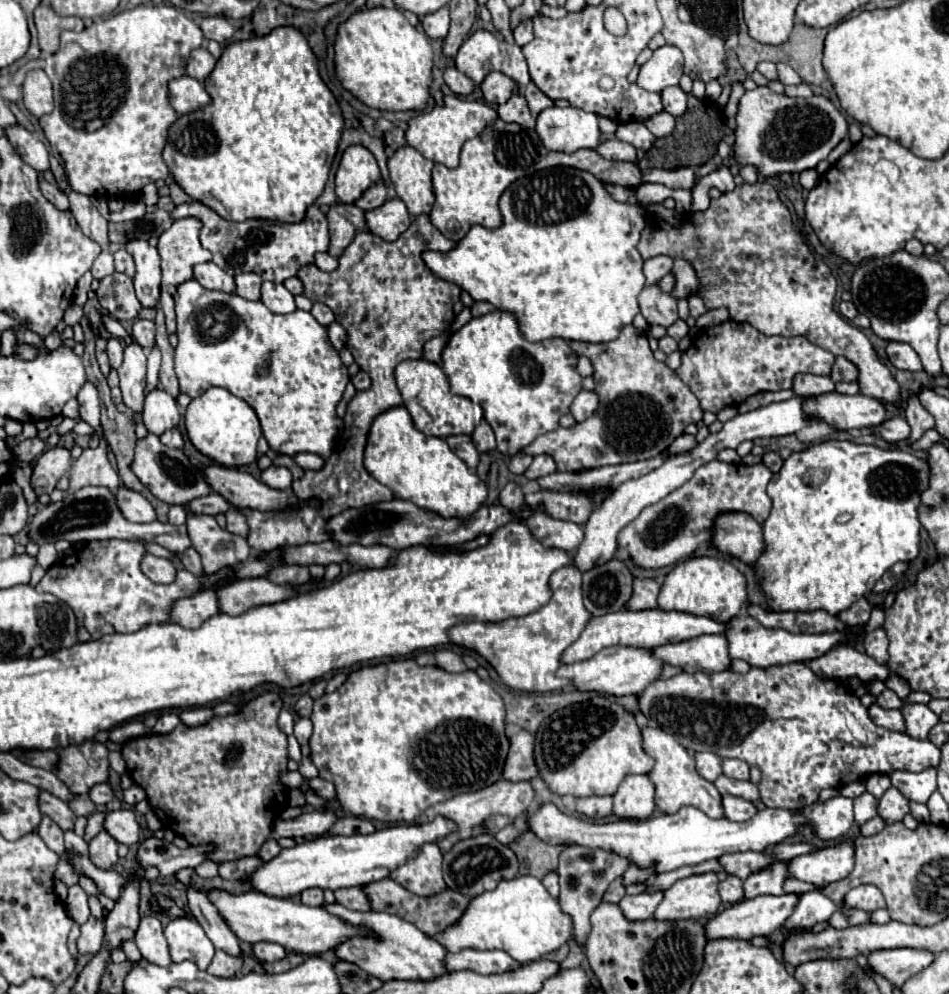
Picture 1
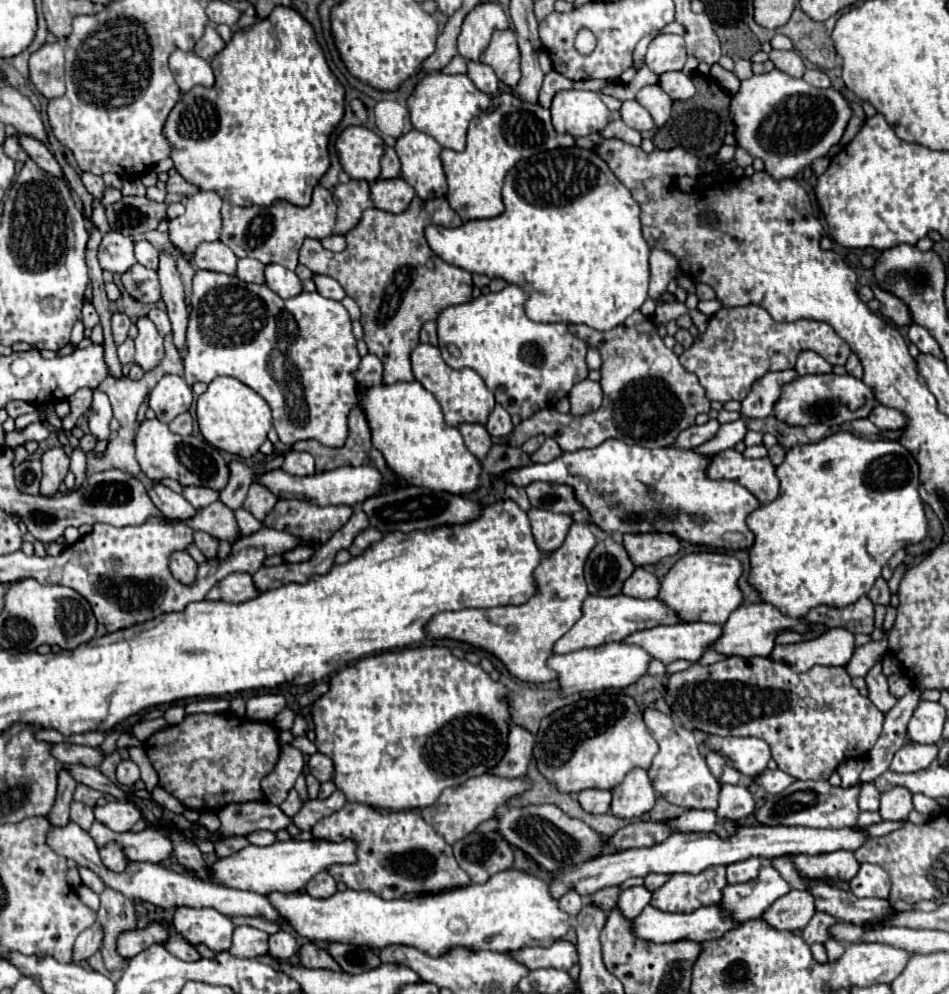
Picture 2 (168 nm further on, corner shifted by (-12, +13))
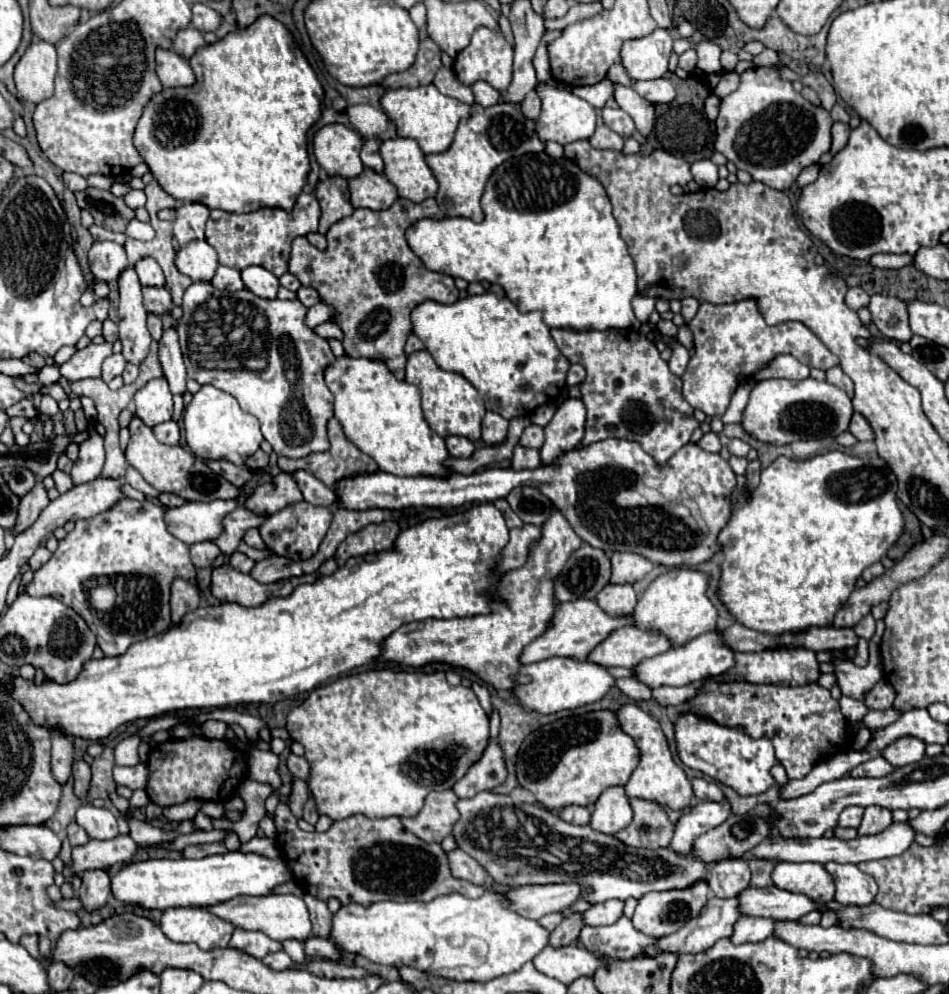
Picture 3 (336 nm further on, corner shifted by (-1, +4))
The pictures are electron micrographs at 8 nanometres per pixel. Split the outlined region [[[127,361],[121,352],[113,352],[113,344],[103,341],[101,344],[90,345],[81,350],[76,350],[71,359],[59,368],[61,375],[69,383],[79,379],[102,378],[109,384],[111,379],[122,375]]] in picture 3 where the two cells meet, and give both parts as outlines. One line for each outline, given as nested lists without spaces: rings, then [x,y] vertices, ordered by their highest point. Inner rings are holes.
[[[107,341],[101,344],[90,342],[86,348],[76,350],[59,371],[70,384],[79,379],[101,378],[102,364],[110,355],[113,355],[113,344]]]
[[[121,352],[110,355],[106,360],[104,360],[104,364],[102,364],[101,368],[101,378],[106,383],[109,384],[111,379],[114,379],[116,376],[122,375],[124,368],[126,367],[127,361],[124,359],[124,356]]]

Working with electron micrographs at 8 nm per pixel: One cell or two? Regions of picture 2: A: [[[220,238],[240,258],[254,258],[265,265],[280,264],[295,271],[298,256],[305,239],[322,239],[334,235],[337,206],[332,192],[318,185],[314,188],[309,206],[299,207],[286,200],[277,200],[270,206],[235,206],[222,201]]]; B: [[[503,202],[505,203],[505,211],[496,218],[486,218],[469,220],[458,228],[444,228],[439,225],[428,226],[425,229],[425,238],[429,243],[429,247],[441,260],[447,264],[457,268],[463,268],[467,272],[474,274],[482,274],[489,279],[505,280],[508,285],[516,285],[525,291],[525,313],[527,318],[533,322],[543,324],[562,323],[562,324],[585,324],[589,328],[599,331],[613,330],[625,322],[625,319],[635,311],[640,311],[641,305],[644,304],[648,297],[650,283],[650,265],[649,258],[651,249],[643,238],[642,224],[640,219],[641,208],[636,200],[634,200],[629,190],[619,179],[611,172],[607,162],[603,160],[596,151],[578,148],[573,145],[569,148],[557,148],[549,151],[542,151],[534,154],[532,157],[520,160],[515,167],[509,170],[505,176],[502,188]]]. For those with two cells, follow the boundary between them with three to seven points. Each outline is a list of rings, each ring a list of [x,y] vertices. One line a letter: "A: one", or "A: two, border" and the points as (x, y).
A: one
B: one

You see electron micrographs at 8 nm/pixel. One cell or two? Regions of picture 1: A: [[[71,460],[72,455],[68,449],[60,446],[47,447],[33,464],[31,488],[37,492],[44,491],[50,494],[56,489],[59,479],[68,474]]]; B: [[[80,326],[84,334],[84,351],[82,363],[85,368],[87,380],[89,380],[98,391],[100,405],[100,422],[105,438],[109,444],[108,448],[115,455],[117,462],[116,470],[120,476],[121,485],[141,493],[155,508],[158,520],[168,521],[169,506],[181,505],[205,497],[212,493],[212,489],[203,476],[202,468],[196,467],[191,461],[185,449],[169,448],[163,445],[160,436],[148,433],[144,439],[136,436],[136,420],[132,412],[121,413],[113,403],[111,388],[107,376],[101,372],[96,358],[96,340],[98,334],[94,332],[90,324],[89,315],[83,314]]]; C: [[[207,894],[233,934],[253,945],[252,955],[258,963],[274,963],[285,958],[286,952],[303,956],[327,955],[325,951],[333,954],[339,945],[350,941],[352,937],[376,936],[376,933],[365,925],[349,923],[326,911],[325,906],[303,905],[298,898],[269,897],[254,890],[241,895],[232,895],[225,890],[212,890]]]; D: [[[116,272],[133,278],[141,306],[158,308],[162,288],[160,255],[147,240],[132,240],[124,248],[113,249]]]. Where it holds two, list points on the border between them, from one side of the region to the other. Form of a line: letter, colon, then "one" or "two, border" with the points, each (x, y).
A: one
B: two, border (137, 437), (129, 468), (156, 496), (169, 505)
C: two, border (252, 944), (259, 941), (277, 942), (285, 952)
D: two, border (125, 247), (132, 257), (135, 266), (133, 278)

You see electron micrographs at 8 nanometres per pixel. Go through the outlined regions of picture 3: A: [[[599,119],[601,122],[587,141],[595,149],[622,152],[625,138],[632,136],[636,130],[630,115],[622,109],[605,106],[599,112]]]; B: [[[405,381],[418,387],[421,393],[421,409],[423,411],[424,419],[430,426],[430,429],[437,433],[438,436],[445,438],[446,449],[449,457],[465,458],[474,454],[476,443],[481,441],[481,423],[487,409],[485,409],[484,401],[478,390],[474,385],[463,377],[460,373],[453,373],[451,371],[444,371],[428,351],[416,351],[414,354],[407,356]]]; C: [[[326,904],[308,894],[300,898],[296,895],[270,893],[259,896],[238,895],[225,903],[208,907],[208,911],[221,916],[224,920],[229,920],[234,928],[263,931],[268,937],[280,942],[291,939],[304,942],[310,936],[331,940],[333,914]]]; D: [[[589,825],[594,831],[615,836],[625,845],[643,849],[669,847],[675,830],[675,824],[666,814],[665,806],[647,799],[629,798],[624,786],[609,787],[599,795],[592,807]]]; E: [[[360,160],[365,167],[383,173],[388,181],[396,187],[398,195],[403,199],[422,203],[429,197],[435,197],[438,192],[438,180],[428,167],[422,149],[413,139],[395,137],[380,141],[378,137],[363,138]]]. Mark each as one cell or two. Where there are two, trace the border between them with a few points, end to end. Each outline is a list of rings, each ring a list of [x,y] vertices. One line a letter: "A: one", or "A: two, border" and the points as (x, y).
A: two, border (601, 122), (607, 124), (624, 138)
B: two, border (444, 437), (451, 435), (465, 436), (475, 443)
C: two, border (303, 897), (303, 901), (308, 907), (313, 935)
D: two, border (629, 798), (628, 802), (631, 807), (632, 818), (624, 828), (614, 835)
E: two, border (381, 141), (378, 150), (383, 162), (383, 172)

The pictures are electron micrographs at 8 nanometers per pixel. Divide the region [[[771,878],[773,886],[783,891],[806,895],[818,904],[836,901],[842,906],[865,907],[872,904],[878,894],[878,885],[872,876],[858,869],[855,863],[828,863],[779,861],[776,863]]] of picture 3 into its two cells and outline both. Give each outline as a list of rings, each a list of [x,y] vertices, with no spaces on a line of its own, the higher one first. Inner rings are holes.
[[[779,861],[771,873],[771,878],[777,889],[806,895],[818,904],[834,900],[834,881],[823,864]]]
[[[823,863],[835,885],[834,900],[842,906],[865,907],[878,894],[878,885],[872,876],[858,869],[855,863]]]

